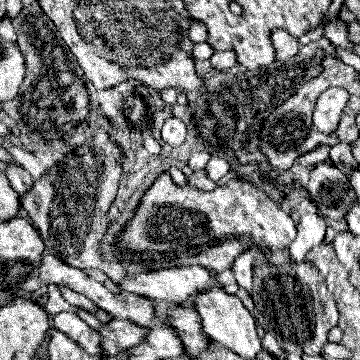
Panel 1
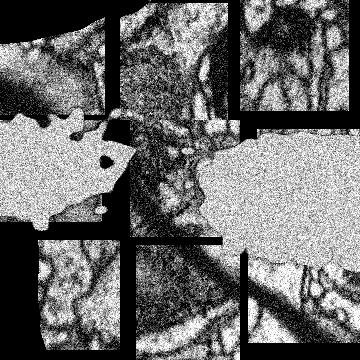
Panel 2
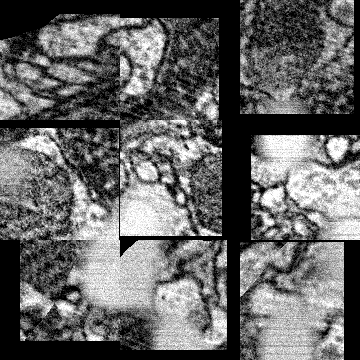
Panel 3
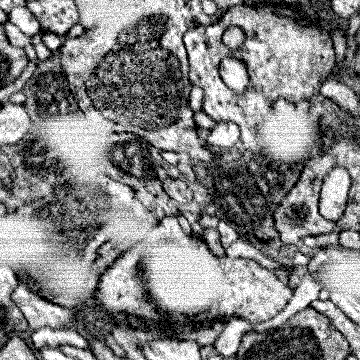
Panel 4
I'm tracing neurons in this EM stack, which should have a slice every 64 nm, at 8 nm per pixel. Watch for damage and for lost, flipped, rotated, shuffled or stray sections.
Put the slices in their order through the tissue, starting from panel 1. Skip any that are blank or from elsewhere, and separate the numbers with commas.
1, 4, 3, 2

